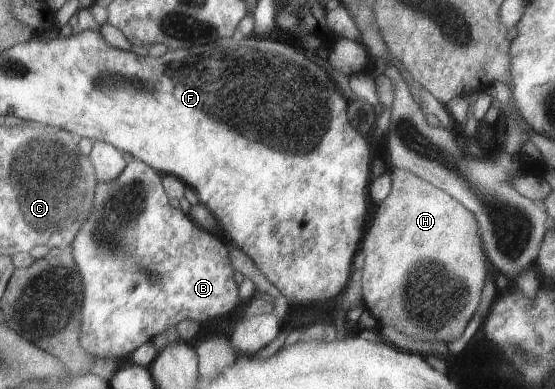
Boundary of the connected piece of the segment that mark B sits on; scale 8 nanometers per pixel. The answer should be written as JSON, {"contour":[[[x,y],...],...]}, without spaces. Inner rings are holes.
{"contour":[[[132,160],[126,164],[124,171],[118,175],[118,179],[114,181],[98,181],[96,191],[94,191],[94,211],[90,213],[90,217],[86,219],[86,223],[82,225],[82,229],[78,229],[74,241],[72,241],[72,255],[76,261],[76,267],[82,271],[82,285],[86,291],[84,297],[84,307],[82,307],[82,317],[80,317],[80,347],[84,351],[88,351],[94,357],[102,357],[102,359],[121,359],[130,357],[144,343],[161,339],[162,336],[170,329],[176,327],[180,321],[206,321],[206,319],[214,319],[228,315],[234,307],[242,303],[244,300],[238,295],[238,285],[234,282],[234,267],[230,263],[228,255],[228,247],[218,237],[214,237],[212,233],[204,231],[187,213],[181,208],[174,208],[170,204],[170,198],[164,191],[162,185],[162,175],[159,171],[148,167],[146,163],[140,160]]]}

